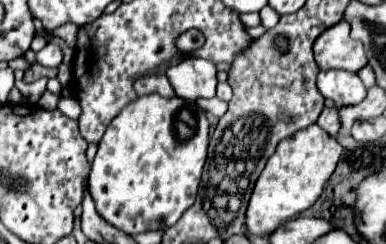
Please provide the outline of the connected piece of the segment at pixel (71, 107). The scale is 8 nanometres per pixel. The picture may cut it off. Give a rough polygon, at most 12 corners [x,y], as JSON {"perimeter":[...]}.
{"perimeter":[[59,94],[58,109],[78,120],[81,109],[73,97]]}

